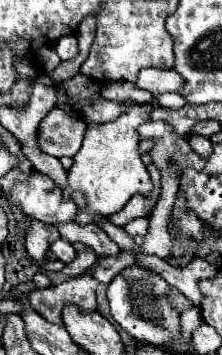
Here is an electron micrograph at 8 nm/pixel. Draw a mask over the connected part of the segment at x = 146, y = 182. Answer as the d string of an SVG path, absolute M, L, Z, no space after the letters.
M133 104L113 122L87 126L83 146L73 156L73 166L67 172L67 186L63 190L65 200L71 200L73 192L81 192L85 196L85 206L75 214L77 224L85 226L95 222L97 218L109 218L111 214L117 214L135 194L147 194L153 190L149 172L137 152L137 126L141 126L145 118L149 118L151 108L153 106L149 104Z

